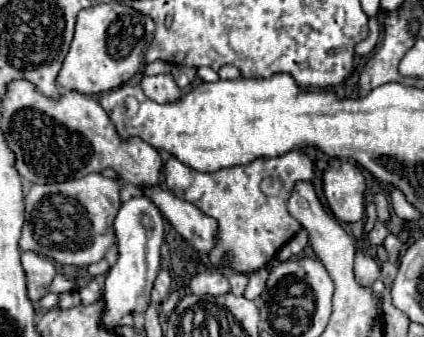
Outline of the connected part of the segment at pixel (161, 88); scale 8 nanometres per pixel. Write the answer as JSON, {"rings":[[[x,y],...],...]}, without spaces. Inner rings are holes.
{"rings":[[[143,74],[141,90],[155,102],[171,102],[181,96],[181,90],[175,84],[175,80],[165,74],[157,74],[157,76]]]}

